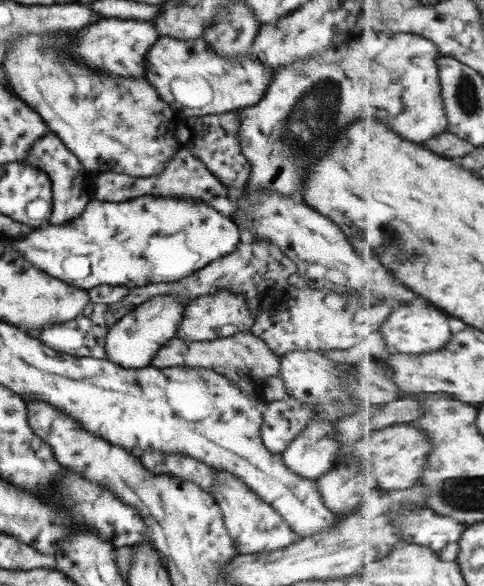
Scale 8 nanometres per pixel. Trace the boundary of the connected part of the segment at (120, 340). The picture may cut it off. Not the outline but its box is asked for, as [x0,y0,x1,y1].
[104,294,189,368]

